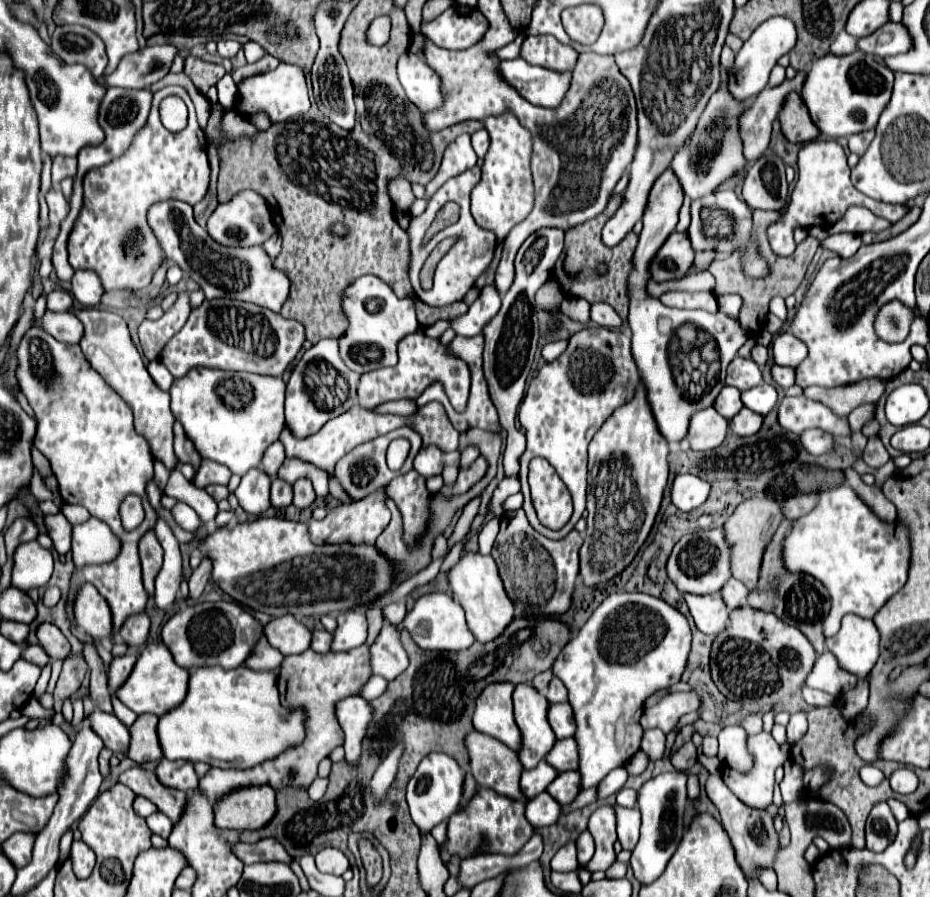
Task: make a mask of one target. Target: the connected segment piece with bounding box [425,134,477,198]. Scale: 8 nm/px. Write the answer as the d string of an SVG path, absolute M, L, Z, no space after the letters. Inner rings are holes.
M463 134L463 136L455 138L445 150L443 164L441 164L437 176L425 186L427 198L431 198L441 188L441 184L445 184L449 178L473 168L475 164L477 164L477 156L475 156L475 150L471 146L471 136Z

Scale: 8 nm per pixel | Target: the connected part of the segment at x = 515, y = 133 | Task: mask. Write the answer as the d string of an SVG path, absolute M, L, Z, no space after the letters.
M513 114L485 118L485 128L491 136L491 148L485 156L483 176L471 192L471 214L481 228L493 230L497 240L503 240L509 230L519 224L533 206L535 186L531 178L531 132L519 124Z

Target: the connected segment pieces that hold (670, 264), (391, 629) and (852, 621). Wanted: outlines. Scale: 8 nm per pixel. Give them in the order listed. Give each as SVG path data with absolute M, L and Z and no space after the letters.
M673 232L651 264L653 280L655 282L681 280L691 270L693 258L695 258L695 252L691 248L687 234Z
M383 624L377 640L371 644L371 666L373 674L379 674L387 680L395 680L409 666L397 626Z
M847 614L841 630L827 638L827 650L837 656L845 670L865 678L875 666L875 660L879 660L879 630L873 620Z

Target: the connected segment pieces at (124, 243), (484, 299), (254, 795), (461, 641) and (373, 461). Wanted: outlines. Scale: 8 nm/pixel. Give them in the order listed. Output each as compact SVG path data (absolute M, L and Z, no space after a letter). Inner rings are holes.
M167 86L163 90L159 90L153 94L149 120L147 124L139 130L139 134L135 136L135 142L131 144L131 148L127 150L127 154L123 154L121 158L113 160L111 164L105 164L101 168L91 170L85 176L83 182L83 190L85 190L85 202L83 202L83 210L69 234L69 264L75 270L95 270L101 276L103 288L105 290L121 290L121 288L145 288L151 280L155 270L159 268L161 260L165 258L157 238L153 236L151 228L147 226L145 214L147 208L157 202L157 200L167 200L167 198L175 198L175 200L183 200L189 202L191 206L197 204L209 186L209 162L207 162L207 148L205 148L205 138L203 138L203 130L199 128L199 124L195 124L195 110L193 110L193 102L187 94L185 88L181 86ZM167 96L179 96L187 108L189 108L189 124L185 130L181 132L169 132L163 124L159 114L159 102Z
M485 286L481 290L481 296L469 306L469 312L463 316L457 316L453 320L439 320L433 326L429 326L425 330L425 334L429 334L429 338L441 338L441 334L445 330L455 330L455 334L459 336L477 336L483 334L483 326L487 326L487 322L491 322L491 318L499 312L501 308L501 296L497 292L495 286Z
M251 786L227 794L215 806L215 826L230 830L261 830L275 816L277 798L271 786Z
M425 594L417 600L415 608L407 614L403 626L411 632L413 640L421 646L421 648L429 648L429 650L467 650L471 648L471 644L475 642L473 634L469 632L467 624L465 624L465 614L463 608L459 606L459 602L449 596L449 594Z
M399 428L399 430L393 430L393 432L385 434L385 436L379 436L379 438L375 438L375 440L369 440L369 442L365 442L365 444L359 444L355 450L351 450L347 456L343 456L343 458L337 462L337 466L335 466L335 476L337 476L337 480L341 482L341 486L345 488L345 492L347 492L353 500L361 500L361 498L373 494L375 490L387 486L393 478L407 474L407 472L413 468L413 460L415 460L415 456L417 456L419 450L421 450L421 438L419 438L419 434L415 434L415 430L411 430L411 428ZM395 438L407 438L407 440L411 442L411 452L409 452L409 458L407 458L403 470L391 472L391 470L387 468L387 462L385 462L385 452L387 452L389 442L395 440Z

